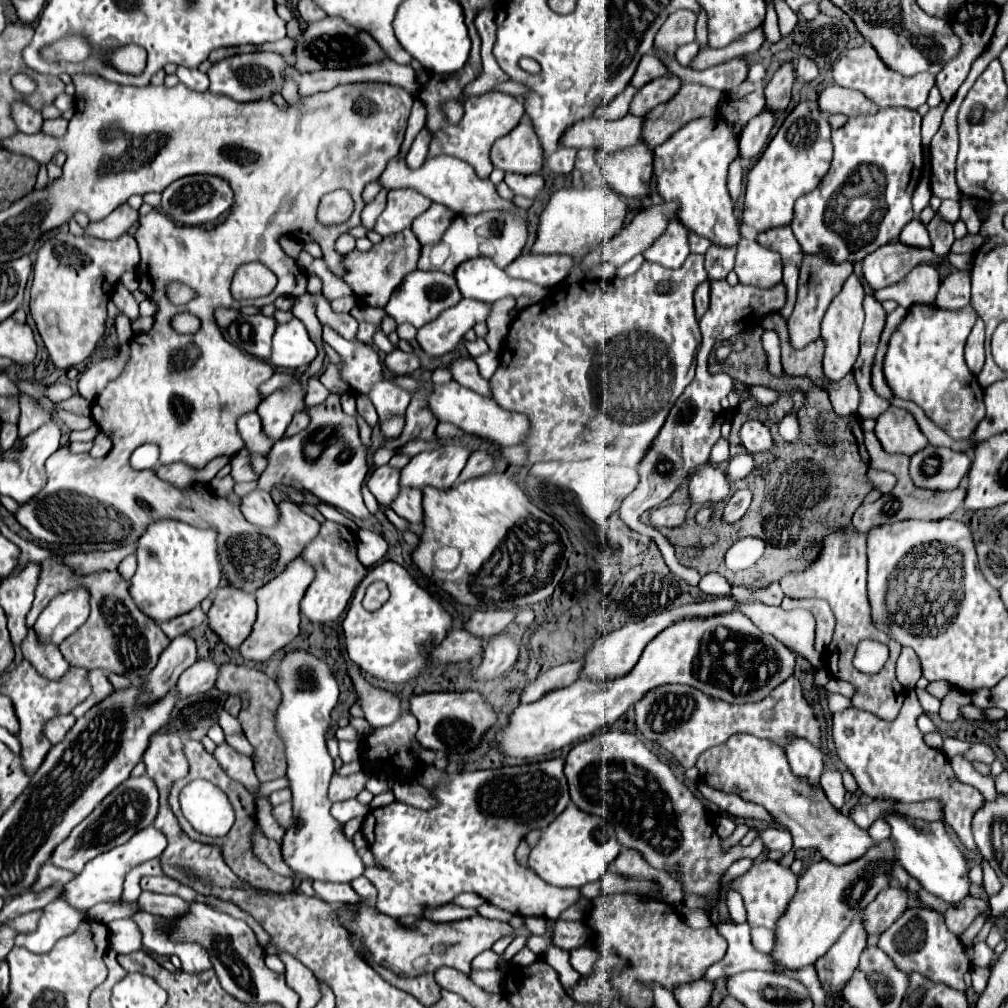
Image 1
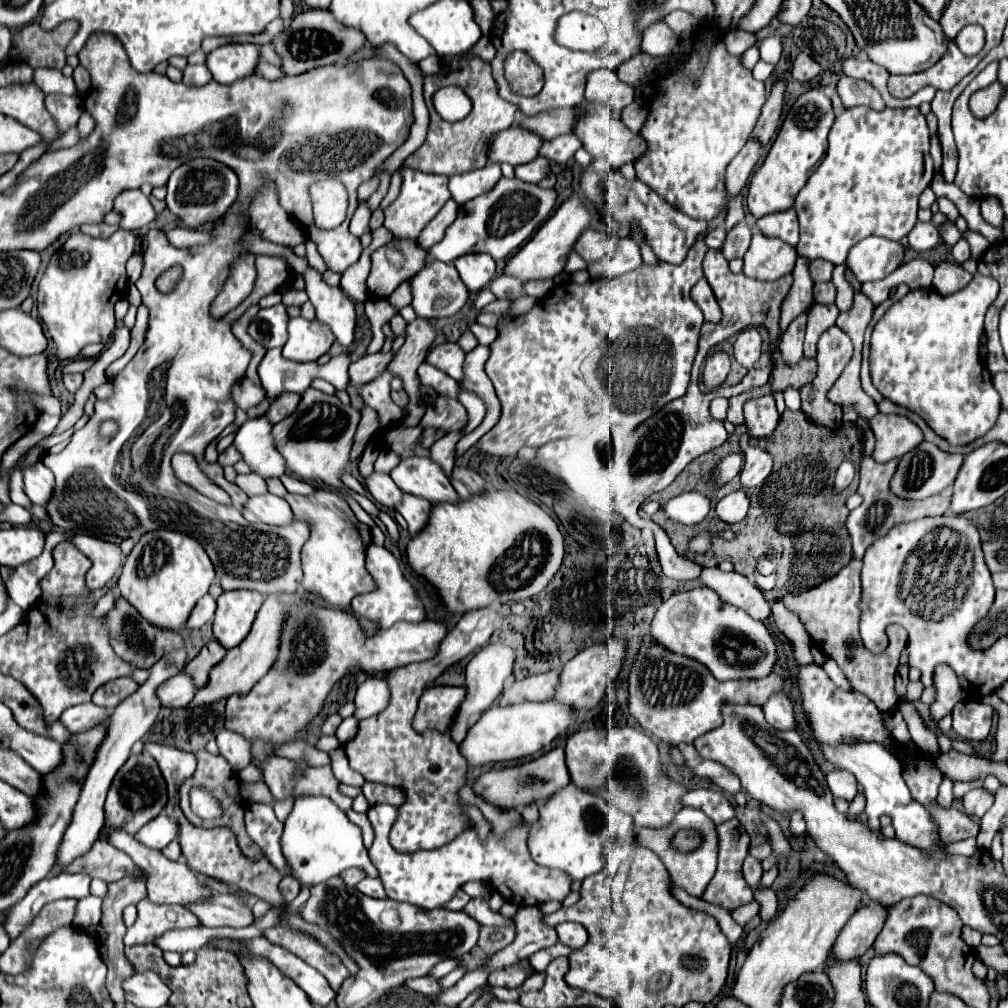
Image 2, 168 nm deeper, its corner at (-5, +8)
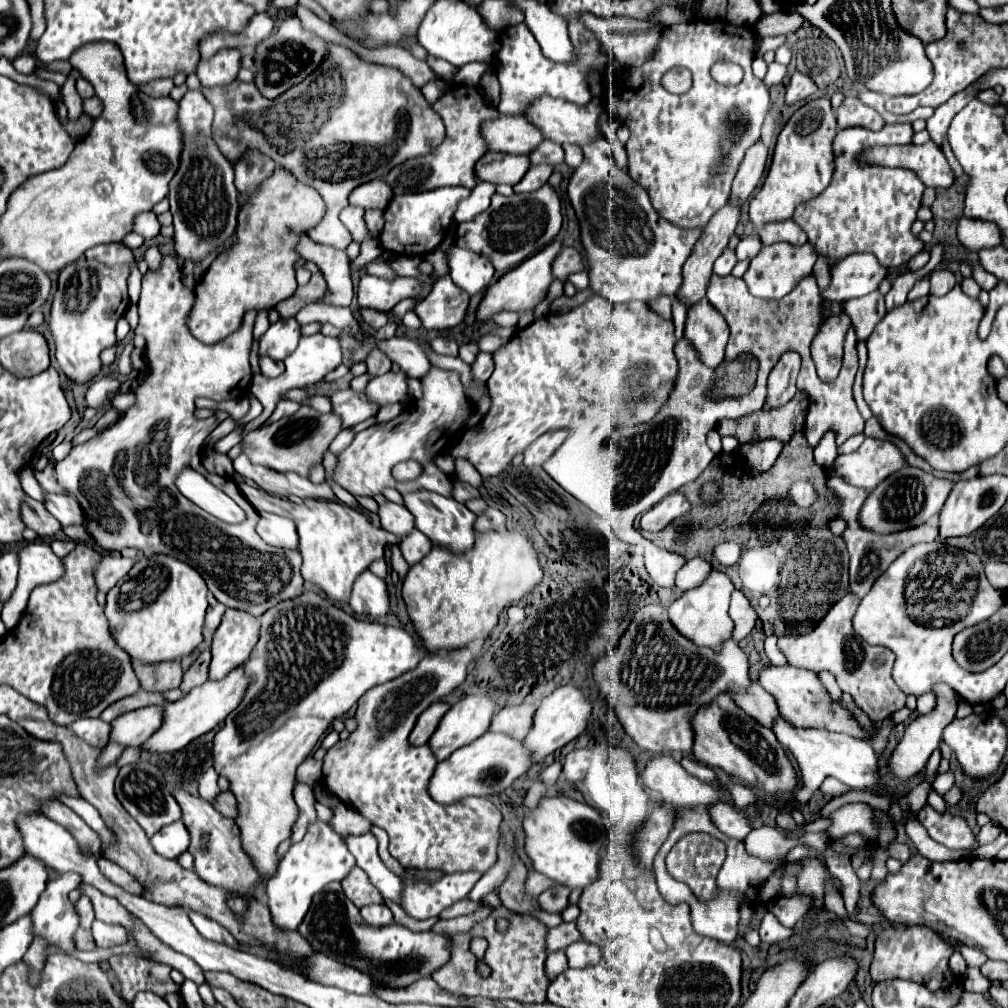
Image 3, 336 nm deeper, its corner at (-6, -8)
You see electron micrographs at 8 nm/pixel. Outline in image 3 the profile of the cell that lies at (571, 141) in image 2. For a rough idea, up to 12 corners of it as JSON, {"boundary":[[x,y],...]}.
{"boundary":[[544,140],[530,154],[532,164],[558,166],[564,162],[564,148]]}

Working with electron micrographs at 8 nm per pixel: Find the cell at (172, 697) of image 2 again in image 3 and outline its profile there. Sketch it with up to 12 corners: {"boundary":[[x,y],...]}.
{"boundary":[[162,706],[126,712],[110,740],[142,746],[162,724]]}

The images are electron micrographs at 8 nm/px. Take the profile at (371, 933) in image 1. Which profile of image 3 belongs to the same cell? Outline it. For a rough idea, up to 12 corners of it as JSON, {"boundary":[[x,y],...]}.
{"boundary":[[328,884],[298,932],[316,952],[408,988],[450,960],[450,936],[370,926]]}

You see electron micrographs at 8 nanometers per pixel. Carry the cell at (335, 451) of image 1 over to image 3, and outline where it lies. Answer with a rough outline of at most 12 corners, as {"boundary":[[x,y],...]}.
{"boundary":[[302,406],[244,434],[254,464],[308,478],[342,432]]}

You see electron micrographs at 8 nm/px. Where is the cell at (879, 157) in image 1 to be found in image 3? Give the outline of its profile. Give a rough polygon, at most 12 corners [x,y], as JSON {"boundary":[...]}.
{"boundary":[[912,124],[840,130],[830,186],[792,220],[836,264],[896,268],[926,190],[910,168],[860,164],[912,144]]}

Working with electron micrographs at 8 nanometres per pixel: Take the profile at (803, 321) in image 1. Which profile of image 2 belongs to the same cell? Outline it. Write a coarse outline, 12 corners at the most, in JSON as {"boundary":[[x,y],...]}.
{"boundary":[[807,314],[783,332],[779,352],[785,364],[803,358]]}

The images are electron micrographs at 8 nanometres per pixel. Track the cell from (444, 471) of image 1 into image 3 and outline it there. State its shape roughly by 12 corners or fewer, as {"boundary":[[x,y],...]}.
{"boundary":[[416,490],[402,494],[416,528],[464,552],[474,520],[458,500]]}

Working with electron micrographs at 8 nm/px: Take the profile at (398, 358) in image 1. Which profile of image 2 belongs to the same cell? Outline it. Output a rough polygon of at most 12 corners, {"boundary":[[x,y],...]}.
{"boundary":[[393,352],[369,354],[349,366],[349,384],[369,384],[385,370]]}

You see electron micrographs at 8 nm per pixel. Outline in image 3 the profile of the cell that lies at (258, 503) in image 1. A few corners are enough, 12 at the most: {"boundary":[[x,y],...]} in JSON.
{"boundary":[[260,512],[256,532],[270,546],[298,548],[288,518]]}

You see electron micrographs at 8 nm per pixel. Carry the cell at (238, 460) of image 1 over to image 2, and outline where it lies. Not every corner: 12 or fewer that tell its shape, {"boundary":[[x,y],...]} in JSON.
{"boundary":[[229,446],[219,454],[221,466],[235,464],[241,460],[241,454],[235,446]]}

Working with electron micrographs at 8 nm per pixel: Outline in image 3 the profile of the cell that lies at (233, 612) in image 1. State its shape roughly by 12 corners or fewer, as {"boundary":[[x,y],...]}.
{"boundary":[[228,608],[212,640],[210,680],[250,658],[260,620]]}

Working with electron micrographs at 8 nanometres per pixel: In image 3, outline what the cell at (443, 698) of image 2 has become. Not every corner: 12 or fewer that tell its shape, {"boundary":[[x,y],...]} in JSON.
{"boundary":[[446,702],[430,704],[410,734],[412,746],[428,744],[444,714]]}

